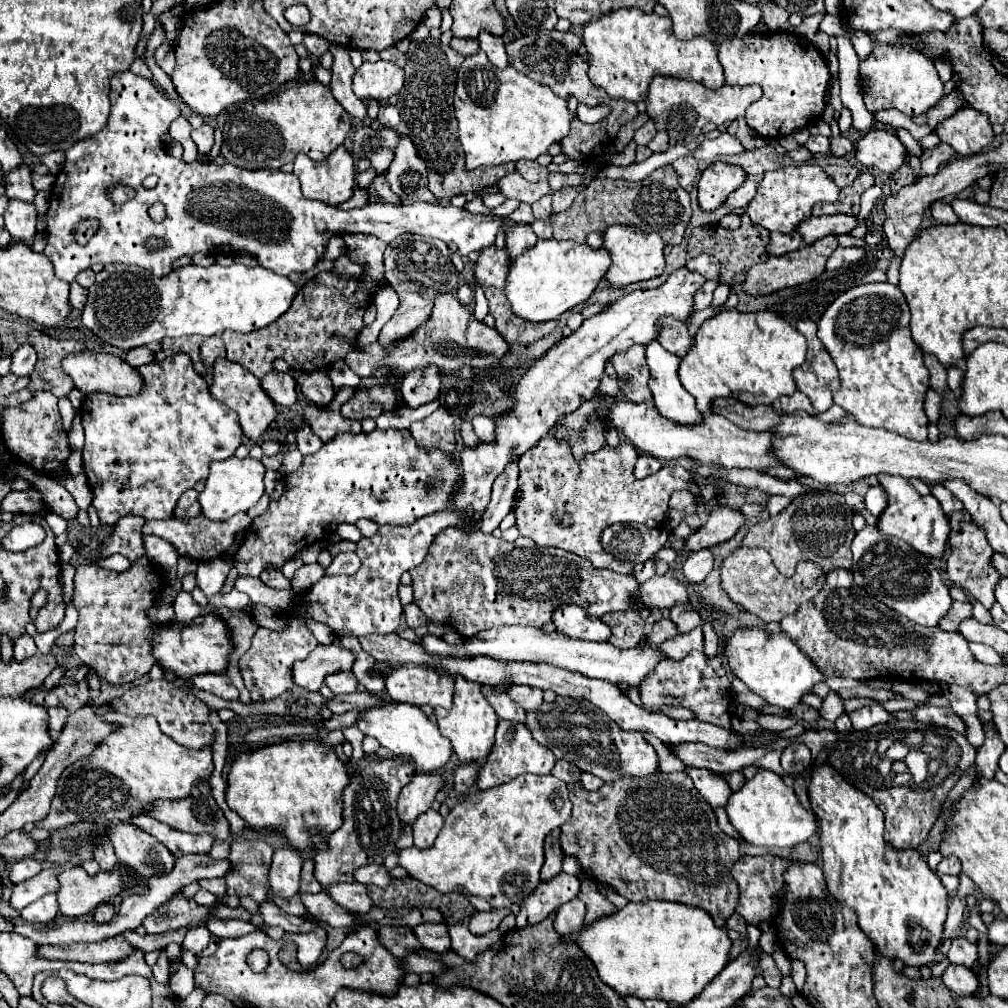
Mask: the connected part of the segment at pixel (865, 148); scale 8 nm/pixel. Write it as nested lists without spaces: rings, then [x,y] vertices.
[[[869,129],[857,141],[857,161],[865,167],[877,167],[883,173],[895,173],[907,157],[907,149],[893,131]]]

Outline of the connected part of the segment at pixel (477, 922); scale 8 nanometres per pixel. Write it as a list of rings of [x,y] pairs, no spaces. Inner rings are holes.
[[[511,905],[511,907],[505,907],[505,909],[493,909],[493,911],[487,911],[487,913],[475,913],[469,921],[469,931],[473,935],[485,935],[485,933],[497,929],[499,923],[503,921],[503,917],[517,915],[517,913],[519,913],[519,905]]]

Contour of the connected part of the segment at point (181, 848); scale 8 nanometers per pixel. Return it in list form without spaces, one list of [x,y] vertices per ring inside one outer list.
[[[139,815],[137,819],[131,821],[135,827],[143,829],[145,833],[153,835],[157,841],[161,841],[175,857],[187,855],[187,853],[207,853],[211,849],[211,845],[215,843],[213,839],[209,839],[209,835],[187,835],[187,833],[179,833],[173,827],[149,817],[149,815]]]

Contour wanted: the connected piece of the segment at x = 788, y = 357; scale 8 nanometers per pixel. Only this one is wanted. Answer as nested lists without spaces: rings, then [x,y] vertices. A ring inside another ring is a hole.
[[[723,309],[697,331],[691,351],[681,359],[679,377],[703,415],[711,413],[715,399],[731,395],[747,407],[775,405],[779,395],[793,395],[797,391],[791,373],[803,365],[805,351],[803,335],[773,313]]]

